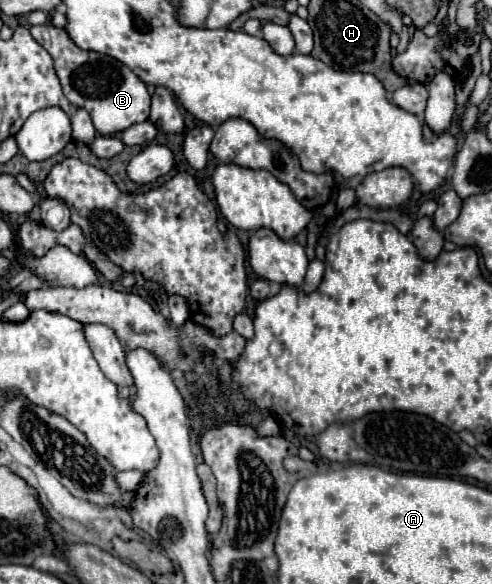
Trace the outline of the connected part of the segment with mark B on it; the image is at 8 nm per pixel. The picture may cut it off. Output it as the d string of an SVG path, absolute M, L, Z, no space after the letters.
M50 24L30 26L30 34L34 34L34 40L42 42L46 52L52 56L64 96L74 108L88 110L98 134L114 136L130 128L132 124L148 120L150 94L146 90L146 84L128 66L106 54L78 48L64 28L54 28Z

